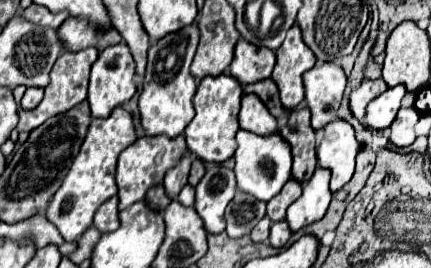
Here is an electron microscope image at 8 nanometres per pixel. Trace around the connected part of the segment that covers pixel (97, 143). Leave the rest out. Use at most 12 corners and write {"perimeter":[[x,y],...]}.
{"perimeter":[[115,108],[91,120],[45,218],[75,242],[115,196],[115,164],[135,142]]}

